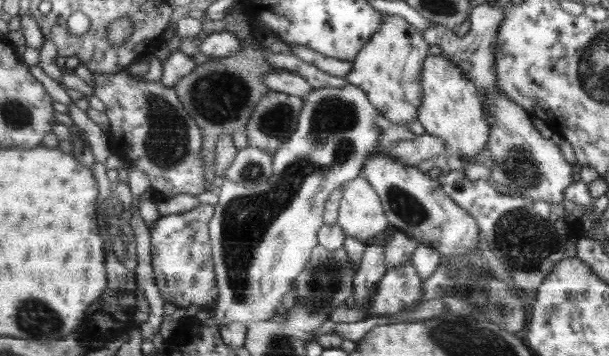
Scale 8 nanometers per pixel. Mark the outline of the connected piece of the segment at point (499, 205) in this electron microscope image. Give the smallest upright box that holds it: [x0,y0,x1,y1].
[437,169,585,291]

